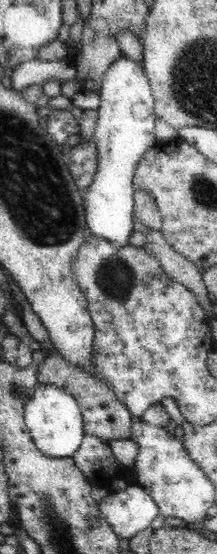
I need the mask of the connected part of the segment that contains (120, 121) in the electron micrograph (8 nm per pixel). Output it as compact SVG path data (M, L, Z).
M127 55L117 59L103 77L101 89L101 105L99 119L95 127L95 145L97 145L97 175L85 197L85 215L89 233L107 239L113 247L129 245L129 237L133 233L133 217L135 217L135 189L133 177L137 163L143 155L157 145L155 139L155 97L149 85L149 79L143 71L143 63L131 61Z

